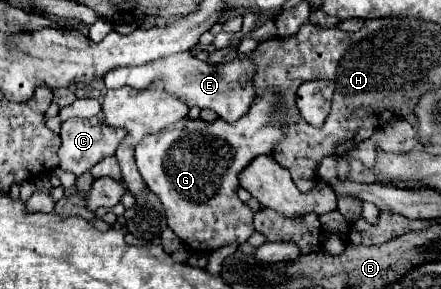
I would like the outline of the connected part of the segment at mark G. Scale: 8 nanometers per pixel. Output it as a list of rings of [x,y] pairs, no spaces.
[[[268,88],[264,96],[256,98],[250,112],[234,124],[224,120],[206,124],[202,120],[184,118],[184,126],[150,134],[136,146],[136,164],[142,180],[148,190],[160,198],[168,228],[172,228],[192,252],[208,254],[228,244],[242,244],[252,236],[254,212],[238,198],[238,174],[256,156],[274,152],[274,146],[286,136],[286,114],[278,110],[282,104],[278,90]]]

